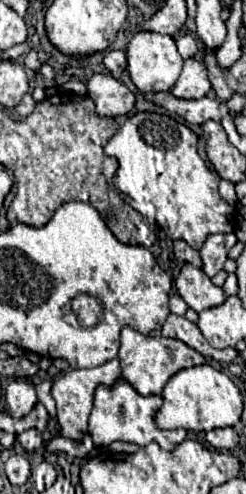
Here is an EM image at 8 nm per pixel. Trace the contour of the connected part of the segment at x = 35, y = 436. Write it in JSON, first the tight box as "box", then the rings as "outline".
{"box":[16,428,44,452],"outline":[[[32,428],[32,430],[26,430],[26,432],[22,432],[22,434],[18,434],[16,440],[18,440],[18,444],[20,444],[26,452],[34,452],[44,445],[40,432],[34,430],[34,428]]]}

